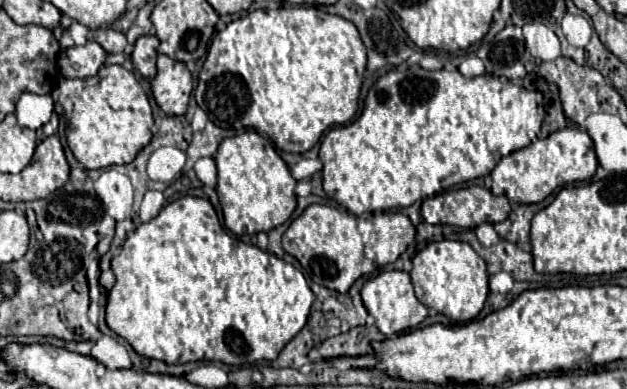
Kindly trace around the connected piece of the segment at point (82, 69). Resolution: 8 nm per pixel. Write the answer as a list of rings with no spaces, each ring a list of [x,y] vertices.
[[[97,42],[85,46],[71,46],[59,56],[59,72],[65,78],[89,78],[99,72],[107,52]]]

